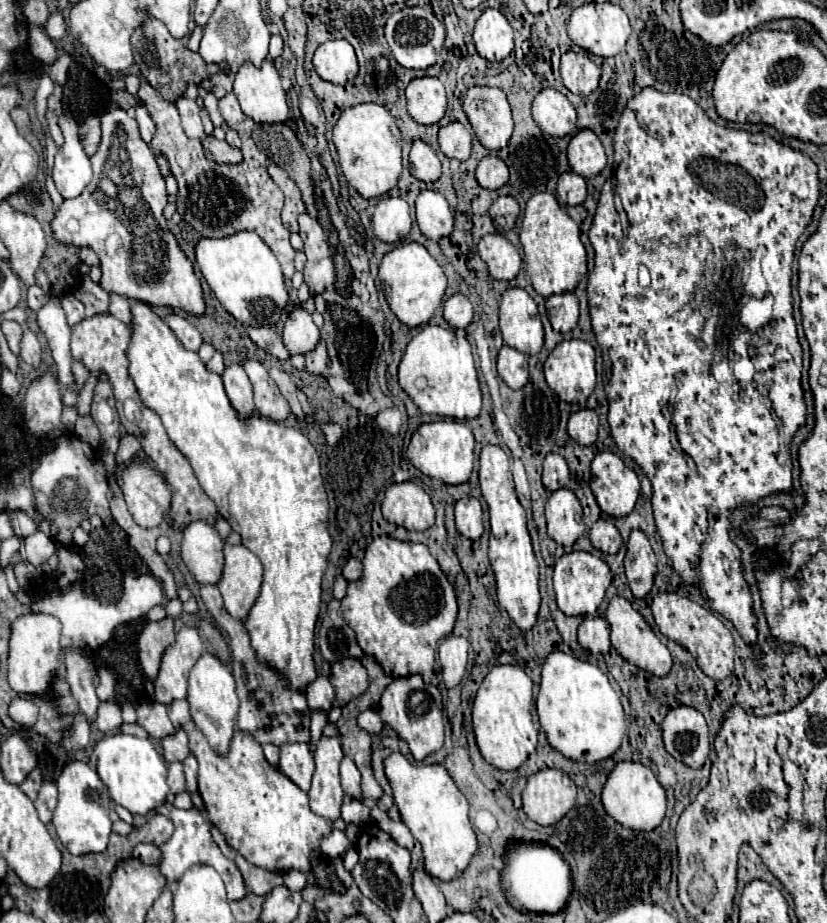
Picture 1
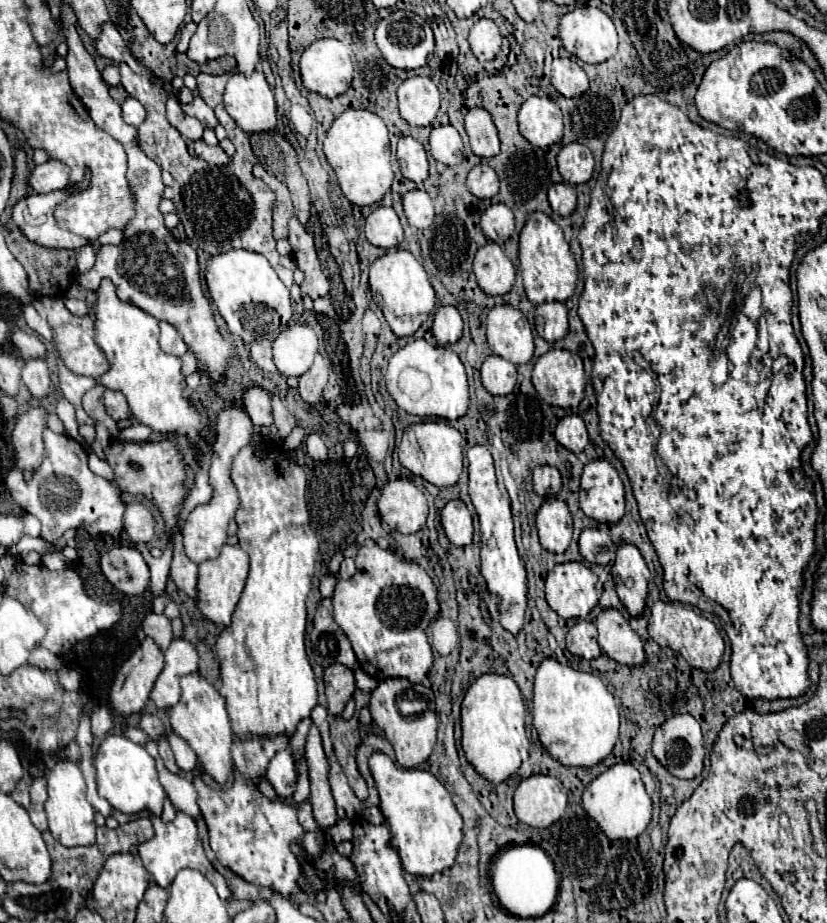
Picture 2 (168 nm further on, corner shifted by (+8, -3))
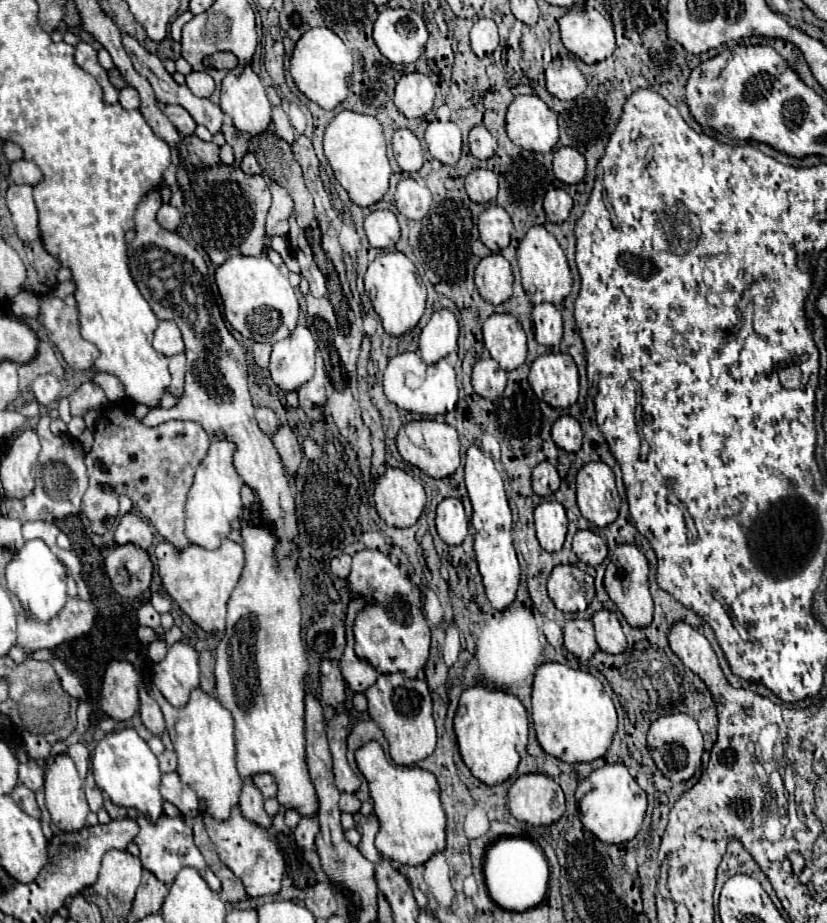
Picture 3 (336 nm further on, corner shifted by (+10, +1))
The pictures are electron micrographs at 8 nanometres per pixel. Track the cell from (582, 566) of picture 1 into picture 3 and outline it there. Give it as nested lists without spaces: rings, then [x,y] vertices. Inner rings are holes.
[[[558,565],[548,577],[548,595],[564,613],[584,611],[594,599],[594,579],[576,565]]]

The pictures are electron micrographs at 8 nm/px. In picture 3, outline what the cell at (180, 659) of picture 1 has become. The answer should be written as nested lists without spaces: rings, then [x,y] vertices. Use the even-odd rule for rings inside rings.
[[[182,641],[174,643],[168,649],[166,659],[154,665],[154,685],[174,707],[184,707],[188,703],[190,691],[196,689],[198,683],[198,653]]]

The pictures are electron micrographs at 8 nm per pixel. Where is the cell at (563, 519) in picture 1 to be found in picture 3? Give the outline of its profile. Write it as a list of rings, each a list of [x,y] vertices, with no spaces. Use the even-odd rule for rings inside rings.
[[[544,501],[534,511],[534,525],[536,525],[536,537],[540,541],[540,547],[548,553],[560,551],[566,537],[566,511],[556,501]]]

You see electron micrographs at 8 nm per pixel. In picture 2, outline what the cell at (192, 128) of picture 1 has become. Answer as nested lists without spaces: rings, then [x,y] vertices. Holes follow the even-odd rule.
[[[170,97],[166,101],[166,109],[168,109],[168,121],[170,121],[170,125],[176,127],[186,141],[202,139],[202,131],[204,131],[202,123],[196,117],[190,117],[188,113],[184,113],[176,97]]]

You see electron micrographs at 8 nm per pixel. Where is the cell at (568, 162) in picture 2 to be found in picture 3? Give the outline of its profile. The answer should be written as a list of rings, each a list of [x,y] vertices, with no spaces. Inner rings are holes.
[[[560,147],[554,153],[552,171],[558,181],[562,181],[566,185],[578,185],[584,179],[586,163],[584,163],[584,157],[576,149]]]

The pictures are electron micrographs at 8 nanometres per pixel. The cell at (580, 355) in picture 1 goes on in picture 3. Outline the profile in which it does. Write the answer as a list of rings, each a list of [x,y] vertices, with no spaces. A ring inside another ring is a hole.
[[[566,353],[540,355],[530,367],[528,383],[538,399],[556,409],[566,409],[578,399],[578,369]]]

